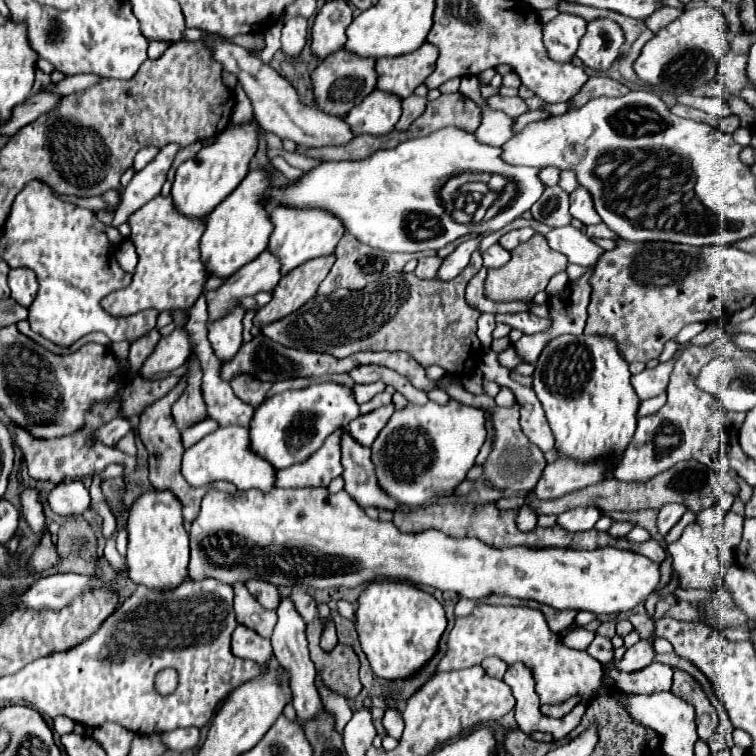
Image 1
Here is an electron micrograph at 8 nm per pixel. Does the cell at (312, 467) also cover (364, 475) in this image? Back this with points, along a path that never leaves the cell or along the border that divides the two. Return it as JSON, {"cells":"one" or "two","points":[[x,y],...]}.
{"cells":"two","points":[[341,431],[342,437],[340,437],[340,461],[343,465],[342,476]]}

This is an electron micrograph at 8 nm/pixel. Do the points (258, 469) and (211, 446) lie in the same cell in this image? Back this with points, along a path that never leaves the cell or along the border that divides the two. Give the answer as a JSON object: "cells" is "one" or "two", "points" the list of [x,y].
{"cells":"one","points":[[234,466]]}

